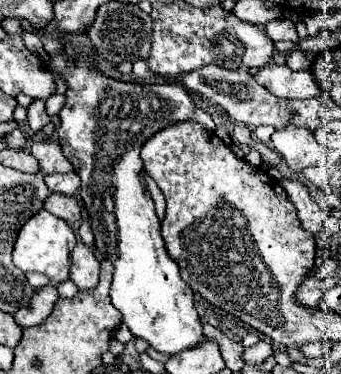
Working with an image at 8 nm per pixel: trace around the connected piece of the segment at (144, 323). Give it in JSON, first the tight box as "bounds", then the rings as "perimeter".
{"bounds":[49,33,215,355],"perimeter":[[[83,33],[69,35],[65,43],[67,47],[73,49],[73,57],[65,55],[65,57],[49,59],[49,65],[53,65],[51,69],[55,73],[61,73],[65,77],[65,83],[69,85],[65,93],[67,103],[63,111],[59,113],[61,125],[57,127],[57,133],[59,133],[59,143],[63,147],[65,157],[77,167],[77,173],[81,177],[81,199],[87,207],[89,221],[93,225],[95,247],[103,253],[105,259],[109,259],[115,265],[111,301],[123,313],[123,323],[129,327],[129,331],[135,337],[145,339],[149,347],[153,347],[159,353],[177,355],[179,351],[197,347],[205,339],[205,335],[203,335],[199,313],[195,309],[193,291],[179,277],[177,263],[165,251],[165,245],[161,239],[161,223],[155,215],[153,199],[149,193],[145,193],[145,183],[141,177],[143,161],[139,157],[139,151],[151,135],[159,133],[161,129],[169,125],[195,121],[203,125],[207,131],[213,131],[215,123],[209,113],[201,111],[195,105],[187,89],[181,87],[179,83],[119,83],[93,69],[95,65],[93,45]]]}

